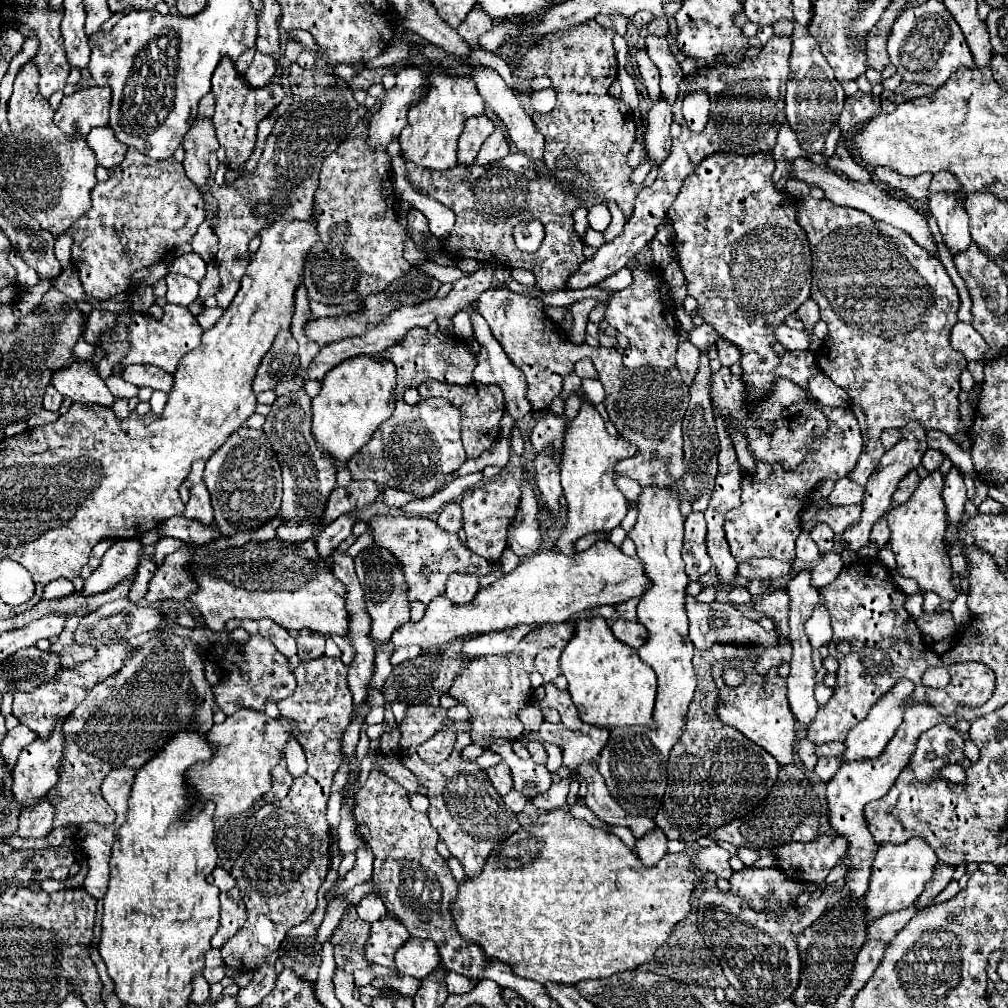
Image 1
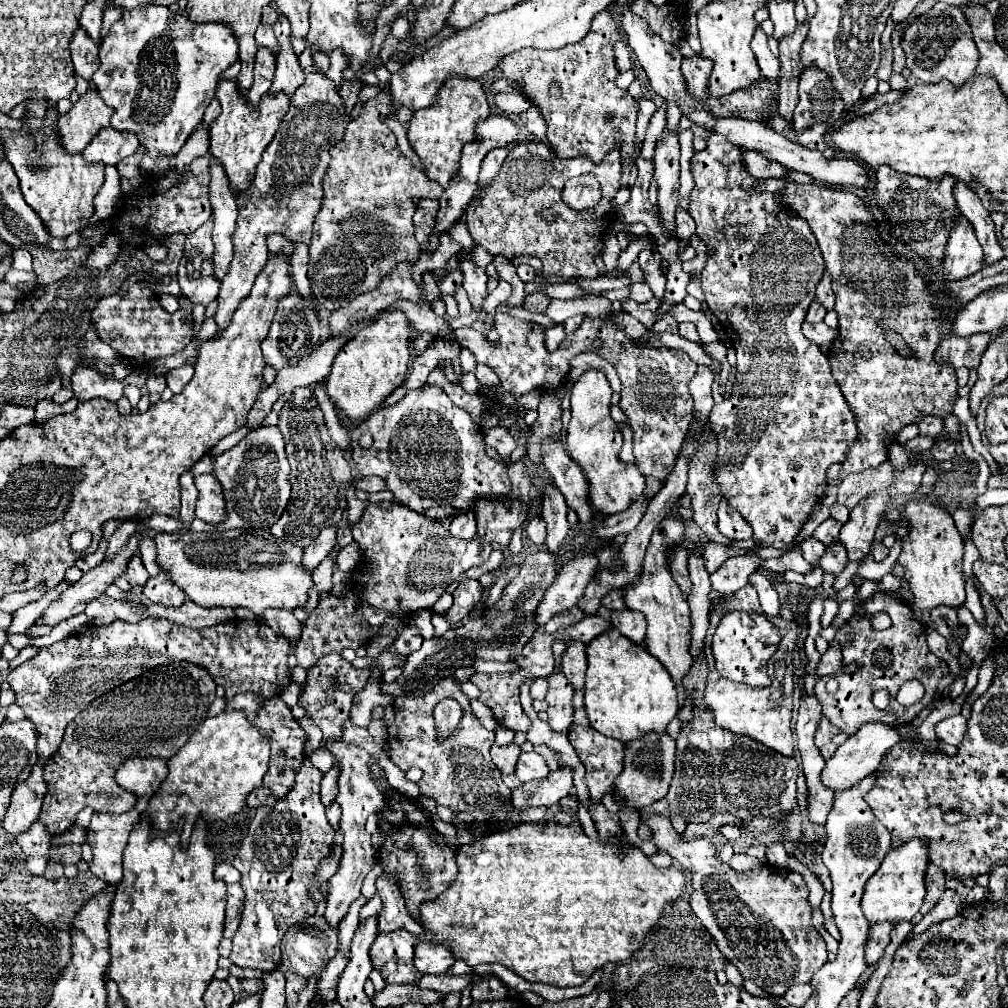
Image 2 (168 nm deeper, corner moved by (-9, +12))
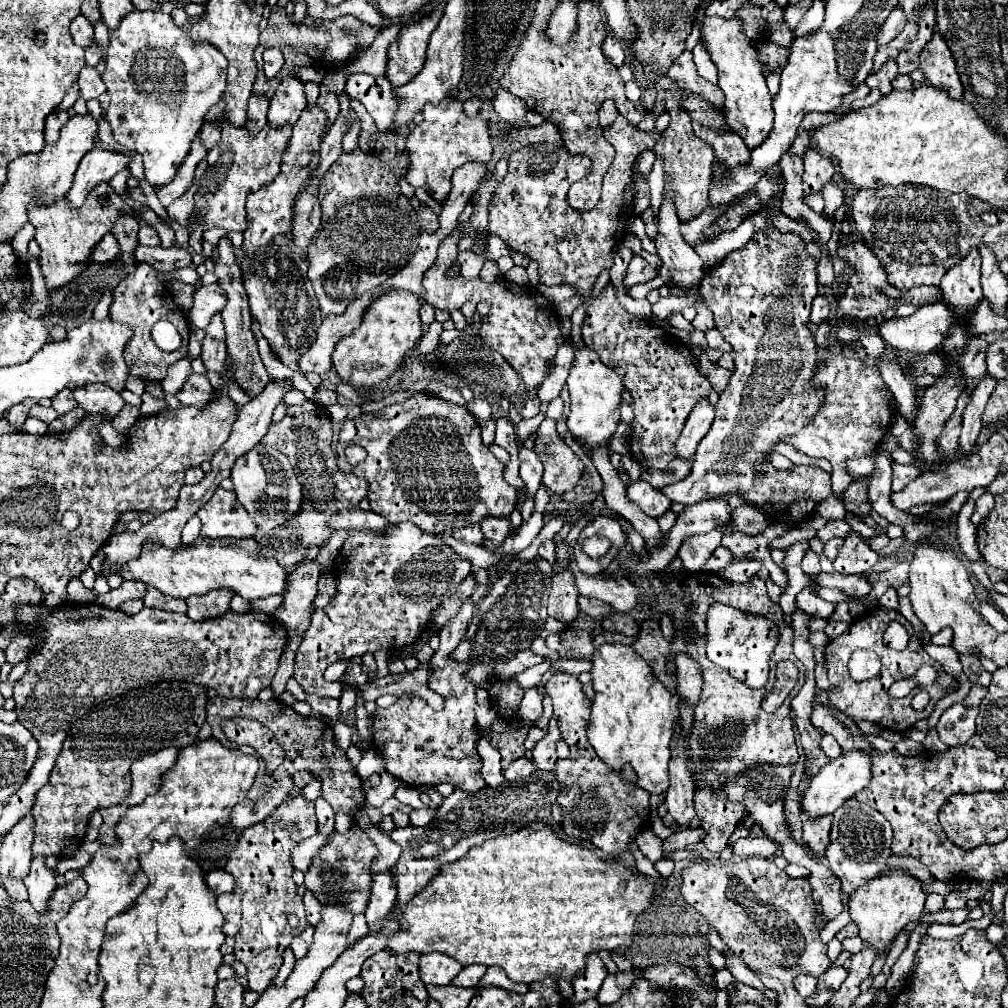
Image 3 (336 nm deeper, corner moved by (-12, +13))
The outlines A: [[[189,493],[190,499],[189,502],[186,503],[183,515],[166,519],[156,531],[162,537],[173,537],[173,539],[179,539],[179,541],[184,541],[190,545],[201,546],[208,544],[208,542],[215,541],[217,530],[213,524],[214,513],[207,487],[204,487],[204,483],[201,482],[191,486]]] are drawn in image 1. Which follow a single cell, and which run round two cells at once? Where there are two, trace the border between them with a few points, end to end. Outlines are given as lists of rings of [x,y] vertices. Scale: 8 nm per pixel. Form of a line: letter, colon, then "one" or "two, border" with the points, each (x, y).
A: two, border (182, 515), (193, 518), (203, 525), (212, 524)

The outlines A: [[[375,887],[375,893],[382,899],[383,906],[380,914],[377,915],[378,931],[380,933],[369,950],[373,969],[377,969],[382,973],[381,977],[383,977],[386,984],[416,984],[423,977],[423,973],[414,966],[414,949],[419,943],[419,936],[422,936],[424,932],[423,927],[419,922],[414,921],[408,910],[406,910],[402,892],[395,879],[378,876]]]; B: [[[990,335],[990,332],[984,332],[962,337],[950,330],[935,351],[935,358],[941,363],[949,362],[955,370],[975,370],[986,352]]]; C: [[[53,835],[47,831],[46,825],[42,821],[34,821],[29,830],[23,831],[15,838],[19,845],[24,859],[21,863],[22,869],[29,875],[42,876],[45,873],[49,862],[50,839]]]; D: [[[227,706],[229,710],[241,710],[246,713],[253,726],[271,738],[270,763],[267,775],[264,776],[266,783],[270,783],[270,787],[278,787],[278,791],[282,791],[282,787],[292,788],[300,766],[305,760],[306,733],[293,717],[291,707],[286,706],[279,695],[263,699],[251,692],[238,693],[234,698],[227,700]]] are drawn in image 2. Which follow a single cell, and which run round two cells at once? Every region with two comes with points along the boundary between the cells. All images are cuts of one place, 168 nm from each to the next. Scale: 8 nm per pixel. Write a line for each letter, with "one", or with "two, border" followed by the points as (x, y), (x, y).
A: two, border (380, 932), (382, 930), (389, 931), (404, 928), (418, 936)
B: one
C: one
D: one

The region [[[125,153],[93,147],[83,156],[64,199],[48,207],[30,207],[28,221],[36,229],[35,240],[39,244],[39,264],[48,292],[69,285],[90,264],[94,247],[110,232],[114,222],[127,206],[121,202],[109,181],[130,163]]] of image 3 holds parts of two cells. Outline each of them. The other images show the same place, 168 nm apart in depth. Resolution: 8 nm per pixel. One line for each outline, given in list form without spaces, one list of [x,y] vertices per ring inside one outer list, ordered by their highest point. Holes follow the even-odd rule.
[[[93,147],[79,162],[72,185],[65,193],[65,201],[73,209],[81,208],[94,187],[103,182],[109,184],[115,174],[127,168],[129,161],[130,158],[125,153]]]
[[[106,182],[94,187],[81,208],[73,209],[62,199],[52,206],[28,209],[28,221],[35,226],[34,238],[41,248],[38,261],[48,292],[69,285],[88,268],[94,247],[110,232],[114,222],[125,210],[127,206],[121,202],[121,197]]]

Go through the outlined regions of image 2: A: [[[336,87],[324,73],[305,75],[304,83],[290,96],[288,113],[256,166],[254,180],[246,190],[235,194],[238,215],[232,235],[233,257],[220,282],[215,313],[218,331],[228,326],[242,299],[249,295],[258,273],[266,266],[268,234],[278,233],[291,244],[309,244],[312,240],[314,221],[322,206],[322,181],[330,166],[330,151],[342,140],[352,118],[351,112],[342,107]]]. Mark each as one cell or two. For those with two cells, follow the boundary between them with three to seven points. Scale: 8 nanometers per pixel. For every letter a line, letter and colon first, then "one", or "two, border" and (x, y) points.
A: one

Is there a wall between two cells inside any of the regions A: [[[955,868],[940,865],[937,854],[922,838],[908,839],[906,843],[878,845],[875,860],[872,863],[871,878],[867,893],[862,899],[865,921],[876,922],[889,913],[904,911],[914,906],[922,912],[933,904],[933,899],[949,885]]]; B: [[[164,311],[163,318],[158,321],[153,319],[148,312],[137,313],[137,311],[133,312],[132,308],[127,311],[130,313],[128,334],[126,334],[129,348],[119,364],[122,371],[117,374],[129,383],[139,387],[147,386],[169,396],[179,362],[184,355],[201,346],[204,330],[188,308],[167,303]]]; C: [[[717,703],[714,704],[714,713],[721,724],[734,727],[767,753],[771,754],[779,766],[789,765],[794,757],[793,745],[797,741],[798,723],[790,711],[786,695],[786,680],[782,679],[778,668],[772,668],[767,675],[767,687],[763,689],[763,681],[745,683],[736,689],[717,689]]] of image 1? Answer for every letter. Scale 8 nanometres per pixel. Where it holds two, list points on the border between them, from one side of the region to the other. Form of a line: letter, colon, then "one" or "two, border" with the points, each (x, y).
A: two, border (937, 863), (933, 868), (930, 879), (916, 898), (914, 905)
B: two, border (122, 368), (128, 364), (141, 363), (158, 366), (162, 370), (173, 374)
C: one

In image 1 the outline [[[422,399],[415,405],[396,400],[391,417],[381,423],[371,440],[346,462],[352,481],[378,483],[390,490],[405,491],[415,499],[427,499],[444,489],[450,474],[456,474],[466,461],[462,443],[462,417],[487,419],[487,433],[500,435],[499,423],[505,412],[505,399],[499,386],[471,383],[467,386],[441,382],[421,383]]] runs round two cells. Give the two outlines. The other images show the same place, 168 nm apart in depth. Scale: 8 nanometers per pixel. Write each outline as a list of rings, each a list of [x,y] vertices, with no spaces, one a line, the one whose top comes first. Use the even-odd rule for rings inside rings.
[[[441,382],[421,383],[421,398],[441,397],[462,412],[465,419],[487,419],[487,433],[500,435],[499,423],[505,412],[505,399],[499,386],[471,383],[467,386]]]
[[[422,398],[415,405],[396,400],[391,417],[381,423],[371,440],[346,462],[352,481],[378,483],[390,490],[405,491],[415,499],[427,499],[444,489],[450,474],[466,461],[462,443],[462,412],[445,398]]]

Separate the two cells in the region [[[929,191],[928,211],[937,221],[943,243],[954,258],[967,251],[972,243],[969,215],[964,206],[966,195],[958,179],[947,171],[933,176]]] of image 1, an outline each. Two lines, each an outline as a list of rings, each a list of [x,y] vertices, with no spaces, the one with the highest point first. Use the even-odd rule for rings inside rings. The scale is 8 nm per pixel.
[[[940,171],[933,176],[929,191],[932,194],[954,195],[954,198],[961,201],[963,205],[965,204],[966,195],[962,192],[961,184],[953,174],[947,171]]]
[[[931,193],[927,208],[937,221],[943,243],[953,258],[967,251],[972,243],[970,220],[962,202],[954,198],[954,195]]]

